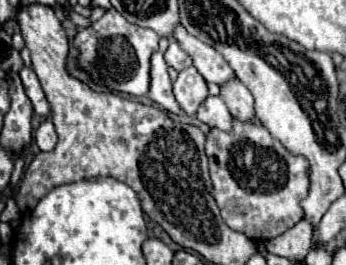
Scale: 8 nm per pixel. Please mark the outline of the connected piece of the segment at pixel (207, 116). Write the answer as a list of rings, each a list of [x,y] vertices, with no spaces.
[[[208,97],[200,105],[196,117],[212,129],[222,129],[226,133],[230,133],[230,129],[232,129],[232,115],[220,97]]]

